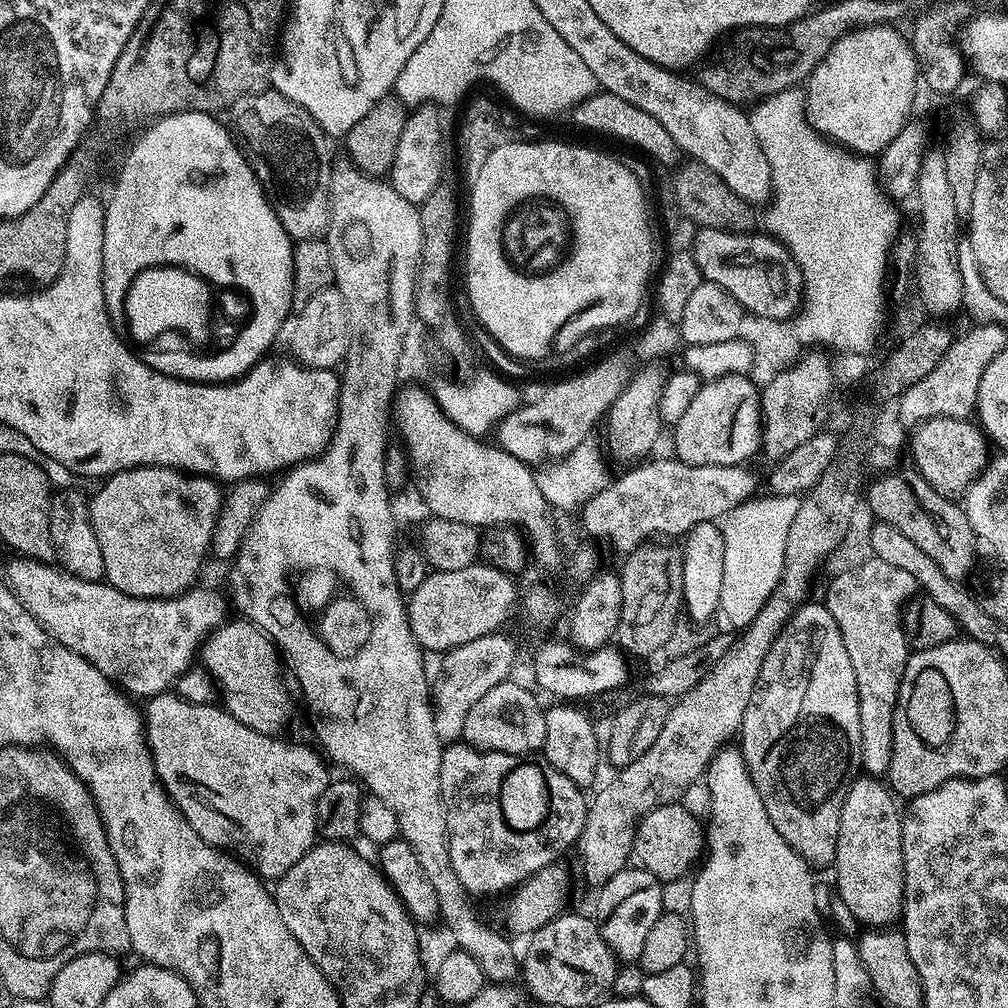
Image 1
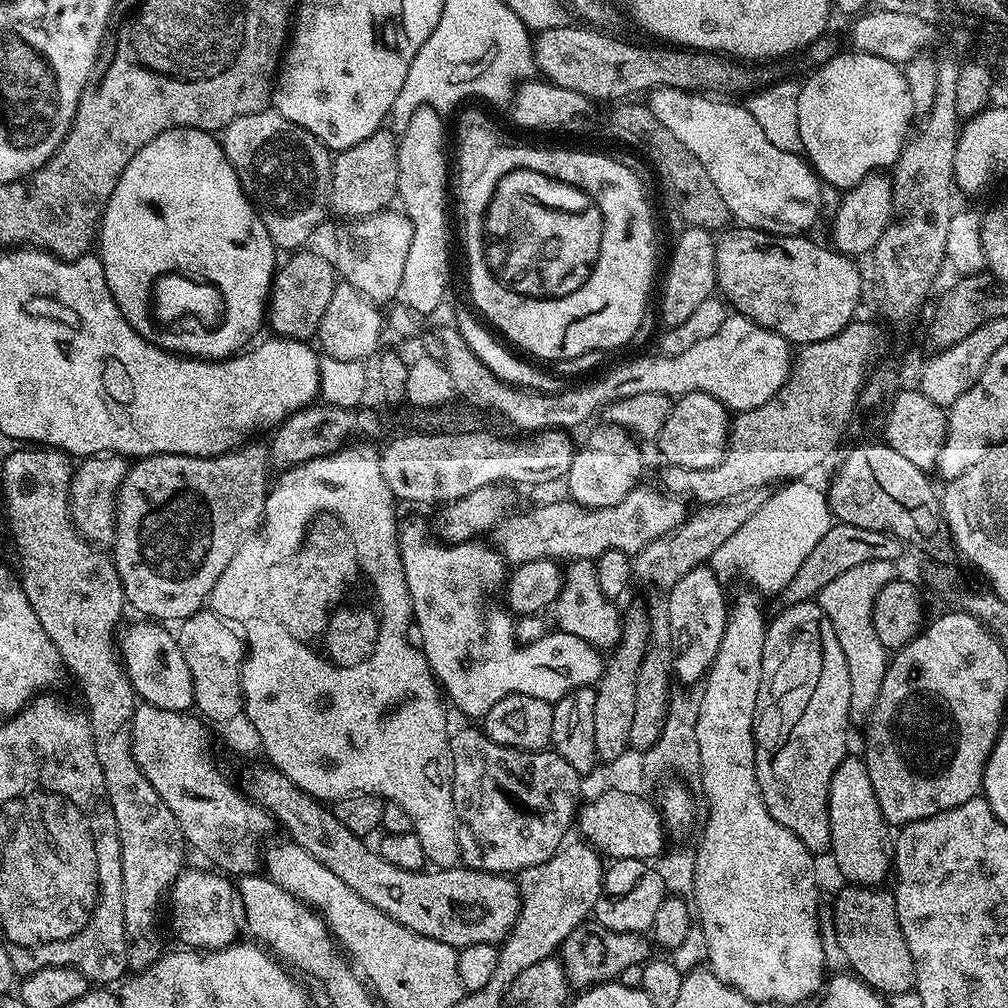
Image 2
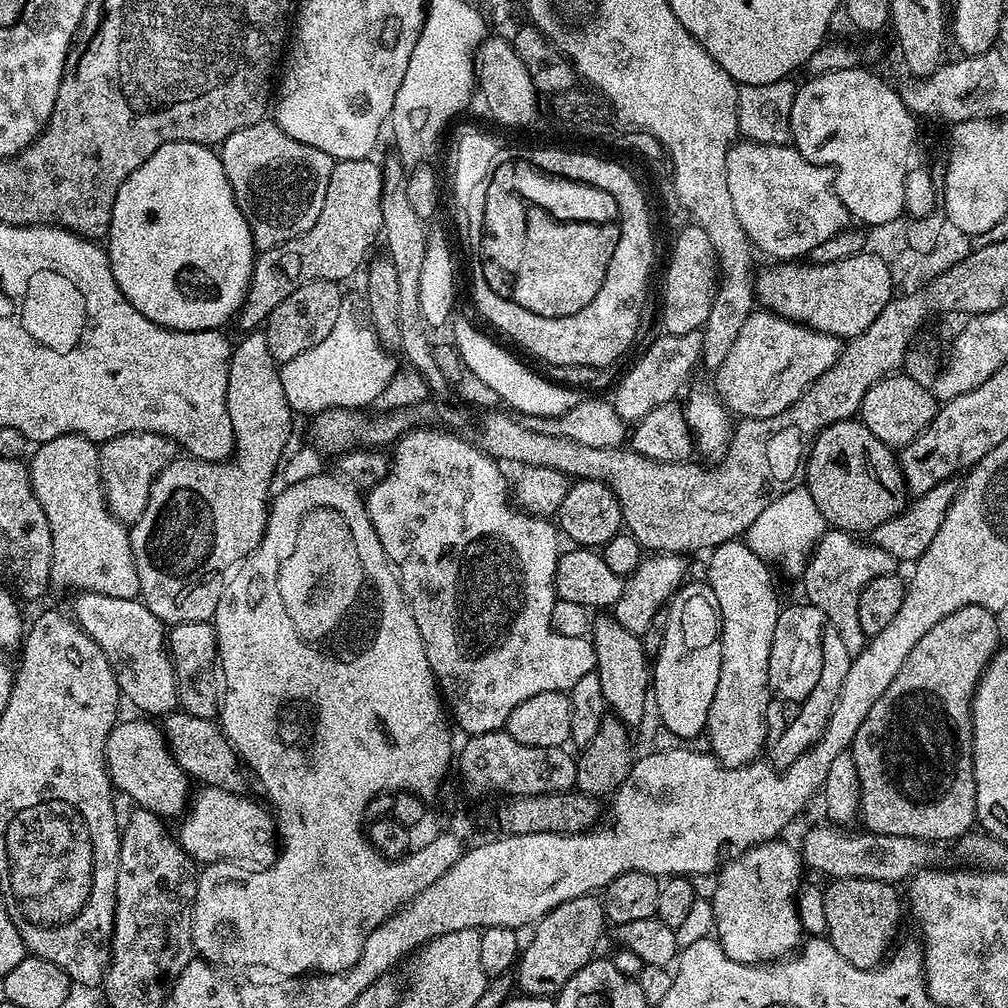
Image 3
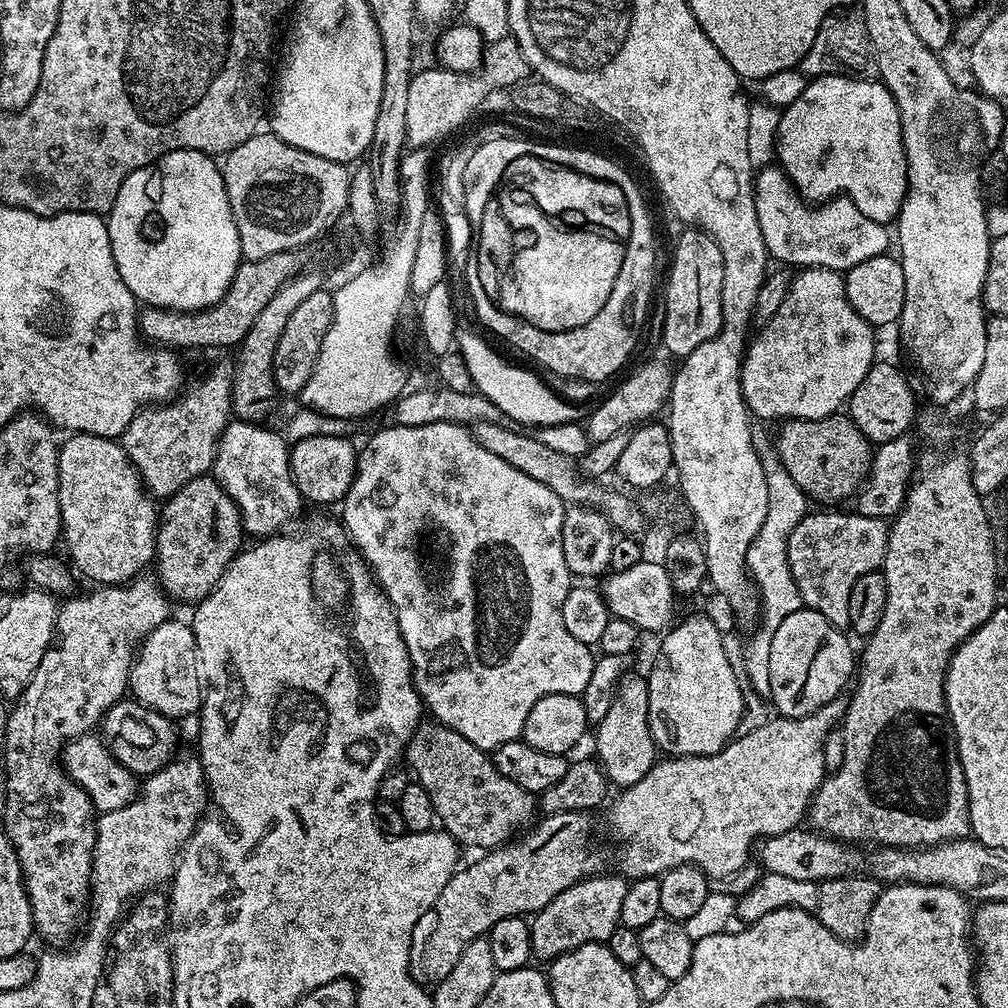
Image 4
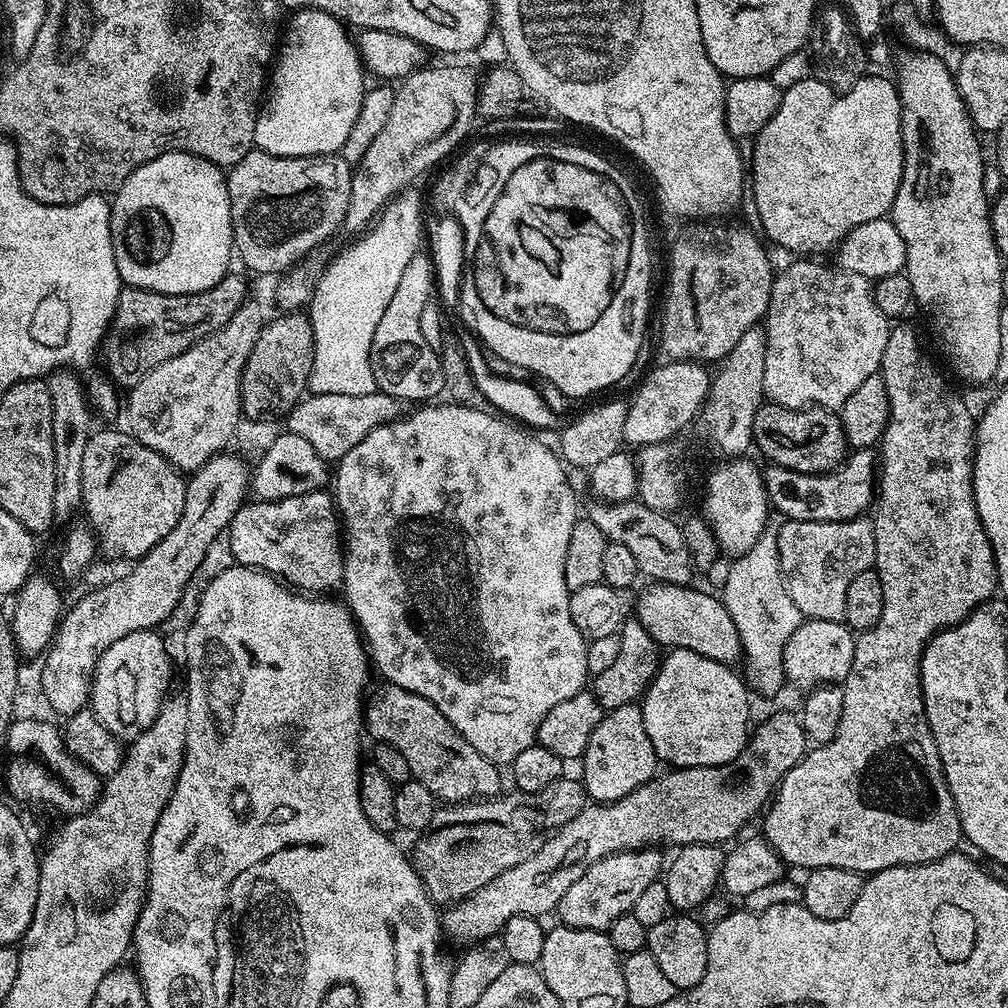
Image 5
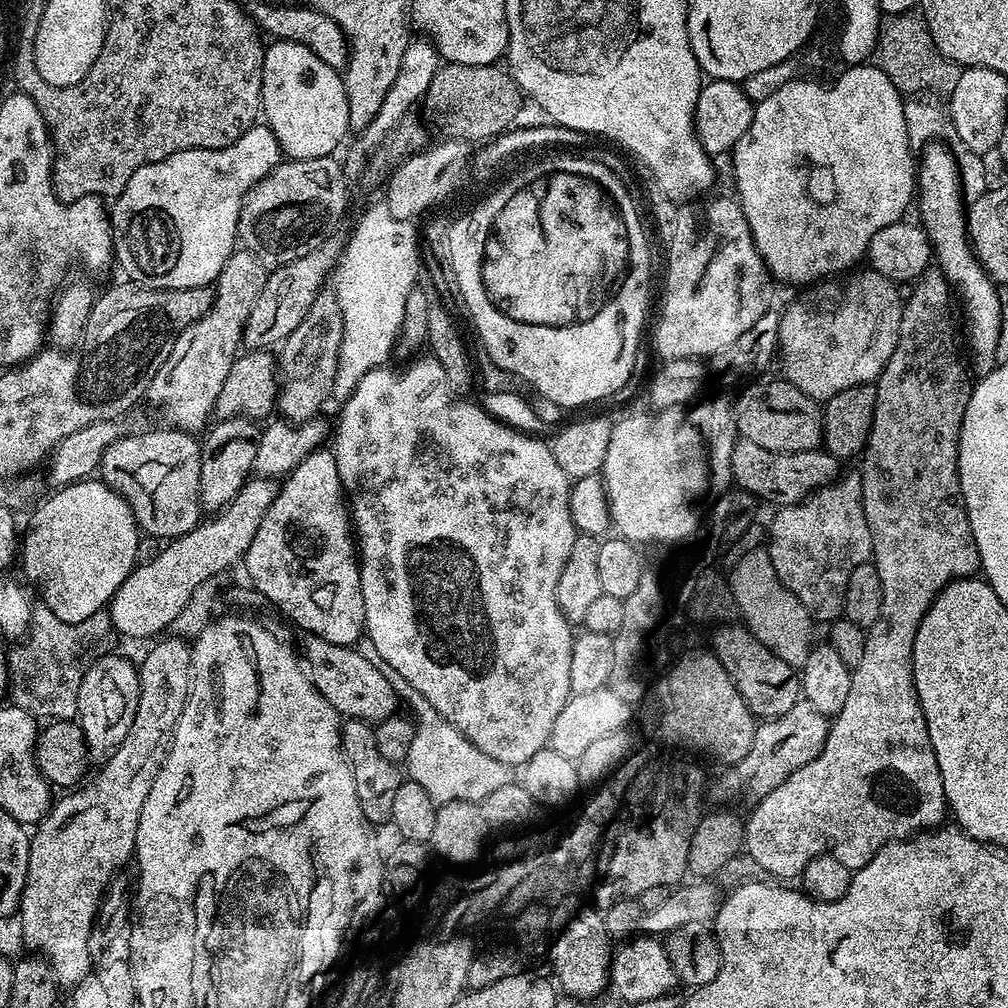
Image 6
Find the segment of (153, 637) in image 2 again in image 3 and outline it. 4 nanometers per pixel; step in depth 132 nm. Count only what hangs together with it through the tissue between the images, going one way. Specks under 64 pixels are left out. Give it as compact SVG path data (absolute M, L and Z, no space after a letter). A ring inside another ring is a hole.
M76 592L71 615L106 654L123 699L148 718L163 718L177 707L176 675L168 651L166 625L144 605L143 599L110 598L110 594Z

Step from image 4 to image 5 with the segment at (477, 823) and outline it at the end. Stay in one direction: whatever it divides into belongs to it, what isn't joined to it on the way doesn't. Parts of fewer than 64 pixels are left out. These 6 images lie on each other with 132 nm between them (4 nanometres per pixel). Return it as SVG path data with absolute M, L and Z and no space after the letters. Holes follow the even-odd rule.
M387 682L381 685L366 700L366 732L373 736L373 741L389 744L400 751L406 762L410 762L412 779L422 782L422 786L445 805L501 795L501 769L478 754L478 750L474 750L474 746L470 746L450 722L446 722L446 714L442 714L434 702L410 690L402 690L402 686Z

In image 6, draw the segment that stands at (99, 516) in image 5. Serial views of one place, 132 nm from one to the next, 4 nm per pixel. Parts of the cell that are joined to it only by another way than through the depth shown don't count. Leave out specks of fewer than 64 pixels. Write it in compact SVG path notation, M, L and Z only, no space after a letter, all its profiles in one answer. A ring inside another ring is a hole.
M161 427L161 432L140 432L137 436L126 436L113 440L102 454L98 469L103 480L130 506L137 525L145 537L161 536L161 541L175 540L194 530L202 519L200 506L200 449L201 441L191 432Z

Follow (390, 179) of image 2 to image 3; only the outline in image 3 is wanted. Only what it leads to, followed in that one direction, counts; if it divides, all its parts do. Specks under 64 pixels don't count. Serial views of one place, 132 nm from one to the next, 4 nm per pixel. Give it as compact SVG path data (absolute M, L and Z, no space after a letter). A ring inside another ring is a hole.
M375 159L366 160L338 160L333 163L330 183L326 186L326 198L322 201L322 214L318 214L318 222L306 230L298 238L290 238L277 248L271 248L265 252L260 252L252 262L252 277L246 290L246 298L242 302L239 312L234 320L240 323L240 332L247 334L259 329L267 321L268 315L282 302L282 298L287 298L298 290L308 280L334 280L345 282L356 271L361 271L362 265L369 259L368 251L372 248L372 243L377 243L382 232L382 182L384 181L384 170L379 163L375 164Z

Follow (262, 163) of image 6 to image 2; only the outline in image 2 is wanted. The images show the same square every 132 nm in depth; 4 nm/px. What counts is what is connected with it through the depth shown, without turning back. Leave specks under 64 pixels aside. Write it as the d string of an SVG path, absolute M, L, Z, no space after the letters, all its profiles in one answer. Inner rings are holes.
M175 128L146 142L146 146L130 158L126 170L122 170L118 186L114 186L114 194L110 194L104 206L98 225L98 248L99 244L98 255L106 274L106 286L126 322L130 322L138 334L144 332L144 288L148 288L148 280L152 280L156 272L164 272L164 268L176 268L176 264L180 264L180 268L200 268L200 272L208 272L208 276L224 288L224 296L228 296L228 317L221 320L218 330L203 337L204 348L197 350L197 357L227 358L239 353L260 324L262 328L265 323L268 293L272 291L272 278L278 267L278 249L270 234L266 234L266 226L262 226L262 218L241 186L234 166L226 158L223 143L211 132Z

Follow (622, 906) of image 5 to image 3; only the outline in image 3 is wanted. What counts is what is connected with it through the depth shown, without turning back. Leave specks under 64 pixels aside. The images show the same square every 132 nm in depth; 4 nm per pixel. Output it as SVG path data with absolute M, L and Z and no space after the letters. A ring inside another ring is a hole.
M595 895L570 898L570 902L562 902L556 908L551 908L541 920L536 921L536 933L533 934L532 941L523 945L518 961L519 991L526 996L555 997L562 990L562 986L566 986L566 982L570 982L570 978L574 978L574 974L578 974L578 970L582 970L582 966L589 964L597 955L596 943L599 942L604 928L606 929L604 905Z

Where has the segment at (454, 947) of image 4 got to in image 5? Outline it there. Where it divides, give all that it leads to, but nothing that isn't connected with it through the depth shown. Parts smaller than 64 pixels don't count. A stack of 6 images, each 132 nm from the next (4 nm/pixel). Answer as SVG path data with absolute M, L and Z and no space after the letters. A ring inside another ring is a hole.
M776 712L773 716L766 717L757 728L755 725L744 752L731 764L668 770L665 776L657 775L638 786L638 790L626 794L626 798L618 798L612 804L589 803L588 807L582 810L582 814L570 818L570 822L555 829L532 855L518 862L518 866L498 874L494 882L482 886L482 890L470 894L465 900L445 907L442 912L443 935L453 936L458 943L464 944L463 946L471 946L495 937L504 924L515 916L544 918L547 912L555 913L562 894L566 894L566 890L570 890L570 886L574 886L574 882L578 882L578 878L582 878L582 874L586 874L586 870L590 870L594 862L612 856L615 852L635 852L649 846L661 846L660 844L720 846L725 843L723 840L731 841L739 837L745 831L744 823L754 819L756 815L756 819L761 815L765 804L775 793L780 779L804 757L809 748L810 741L804 732L801 717L796 714L791 716L788 712Z

